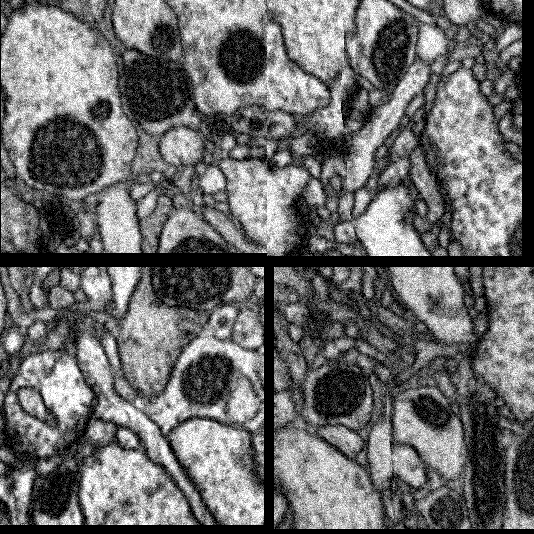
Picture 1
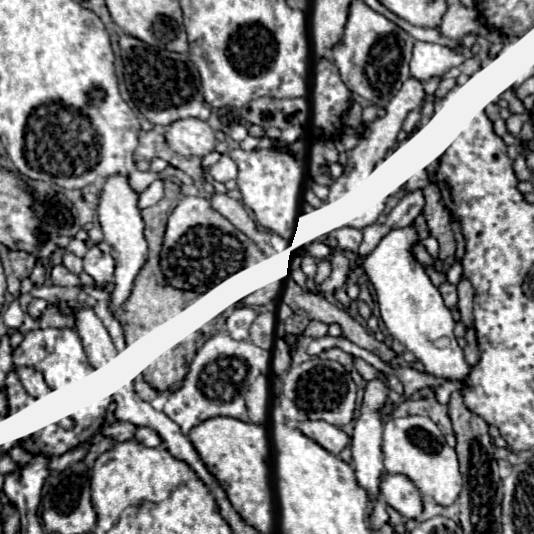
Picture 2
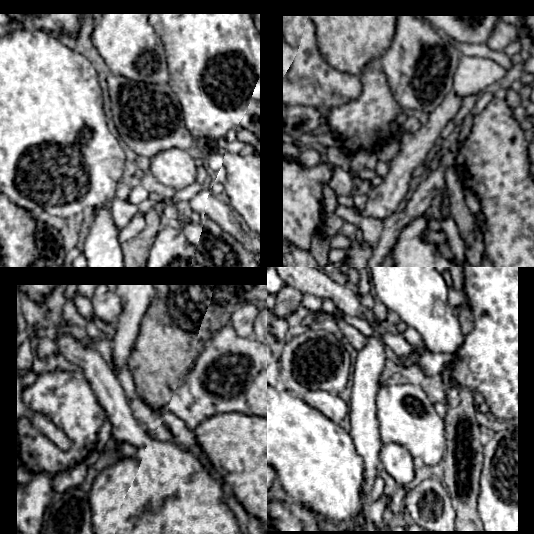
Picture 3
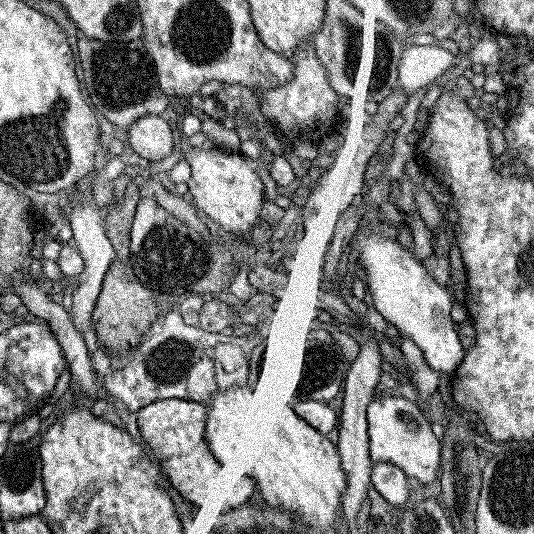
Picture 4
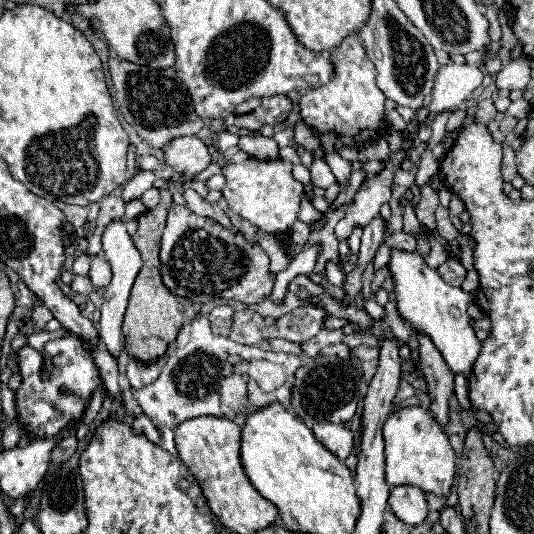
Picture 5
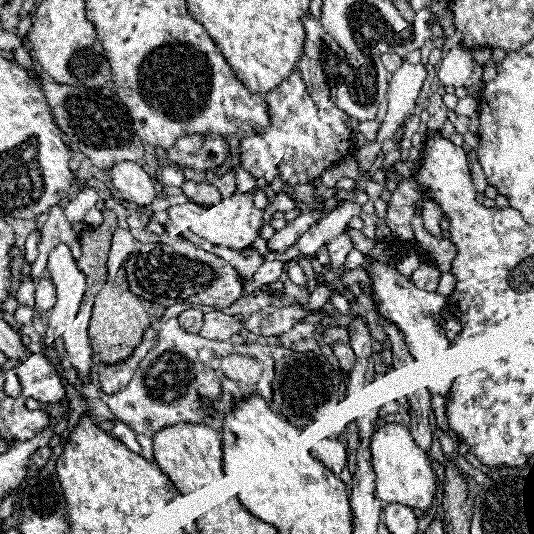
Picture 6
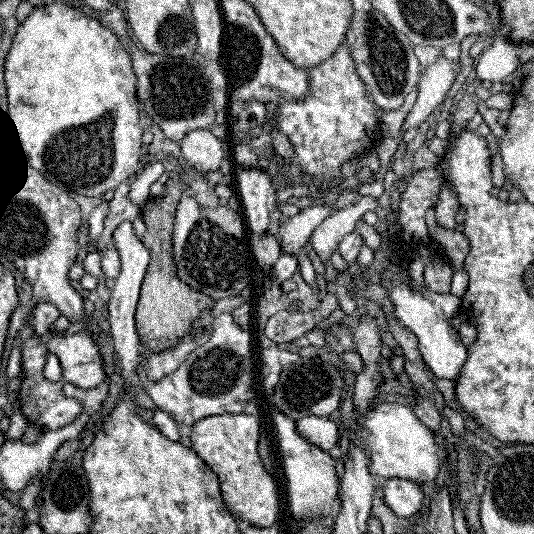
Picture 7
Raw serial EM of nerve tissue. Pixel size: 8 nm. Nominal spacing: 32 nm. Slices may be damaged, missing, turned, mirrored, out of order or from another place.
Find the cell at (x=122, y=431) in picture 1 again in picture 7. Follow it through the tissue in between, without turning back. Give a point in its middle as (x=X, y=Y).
(x=164, y=421)

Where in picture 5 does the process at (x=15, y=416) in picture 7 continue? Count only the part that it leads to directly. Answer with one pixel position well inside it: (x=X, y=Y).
(x=12, y=434)

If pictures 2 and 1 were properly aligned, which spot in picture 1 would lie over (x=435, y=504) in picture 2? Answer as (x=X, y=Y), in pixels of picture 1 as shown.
(x=441, y=474)

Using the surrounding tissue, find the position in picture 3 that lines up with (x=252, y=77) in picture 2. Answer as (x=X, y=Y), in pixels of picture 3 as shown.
(x=230, y=108)

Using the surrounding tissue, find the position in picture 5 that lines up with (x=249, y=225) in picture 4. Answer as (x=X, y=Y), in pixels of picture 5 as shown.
(x=288, y=229)

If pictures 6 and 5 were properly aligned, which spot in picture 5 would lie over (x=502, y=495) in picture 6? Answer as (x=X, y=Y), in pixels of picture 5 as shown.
(x=525, y=476)

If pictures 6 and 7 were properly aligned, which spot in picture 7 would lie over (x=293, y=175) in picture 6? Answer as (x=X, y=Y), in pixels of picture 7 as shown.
(x=312, y=161)

